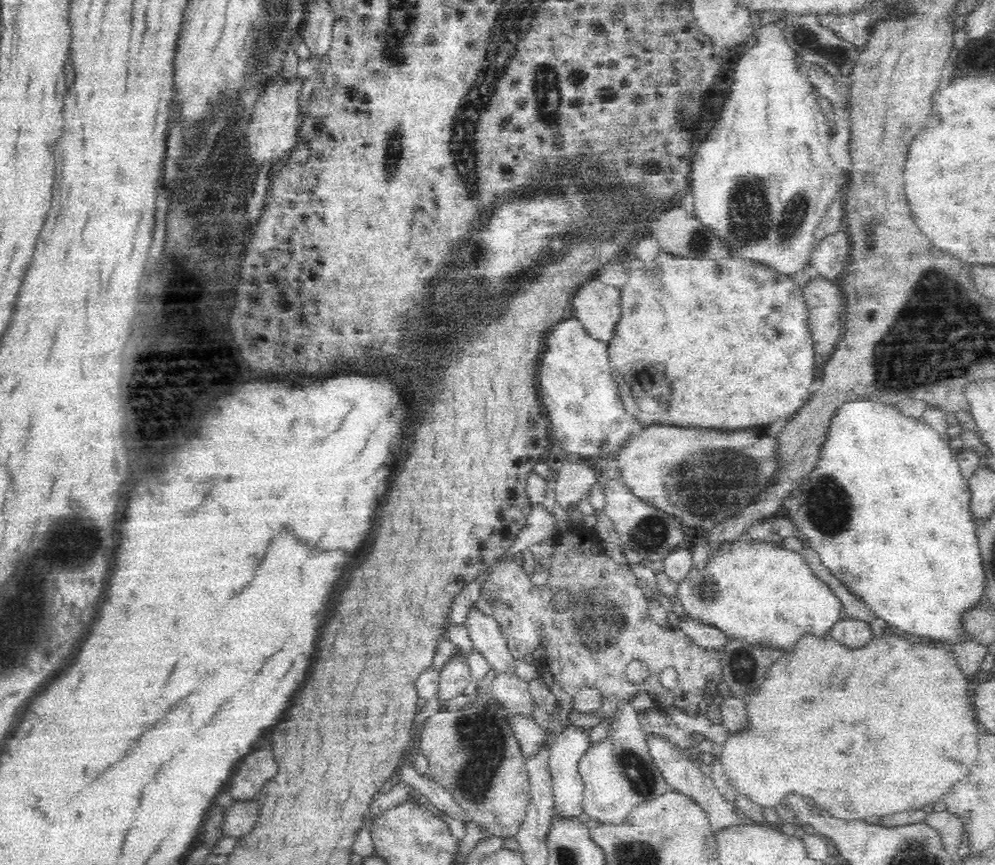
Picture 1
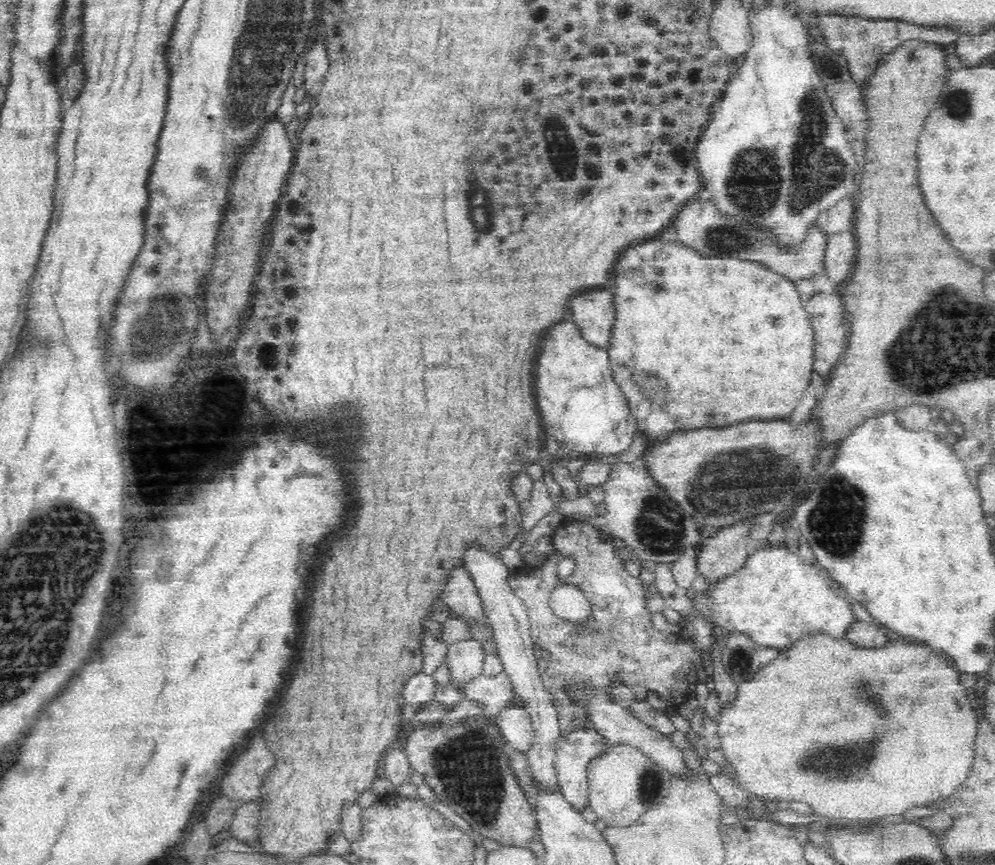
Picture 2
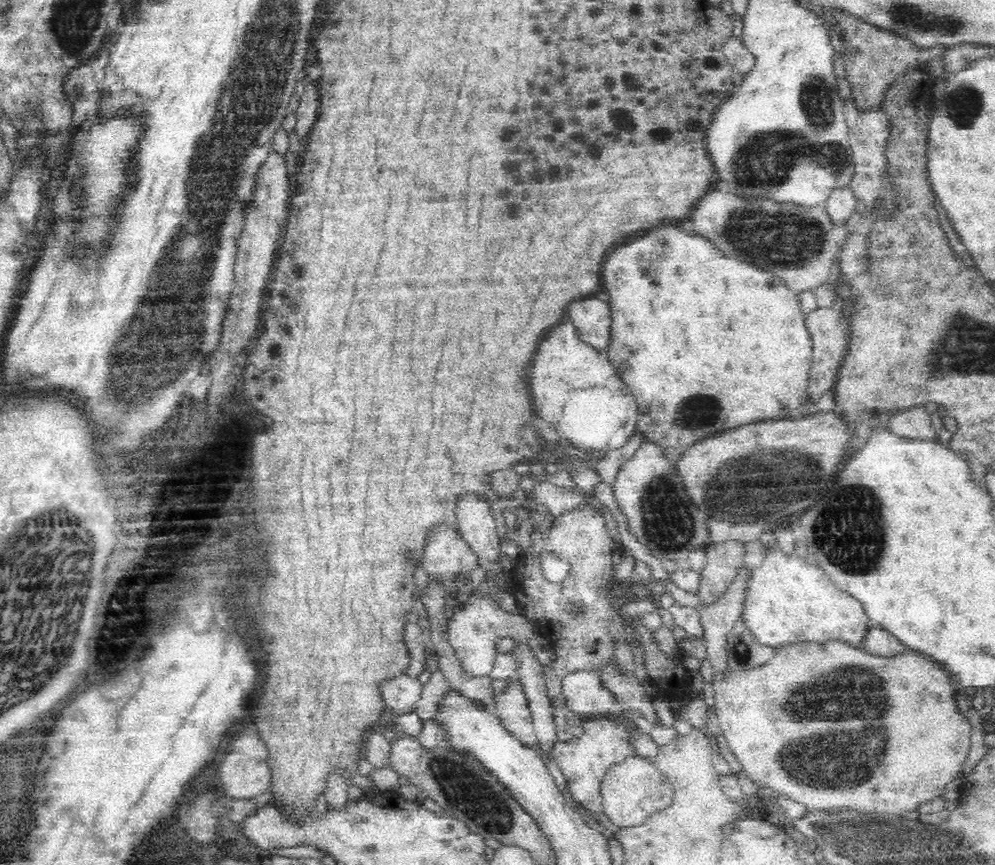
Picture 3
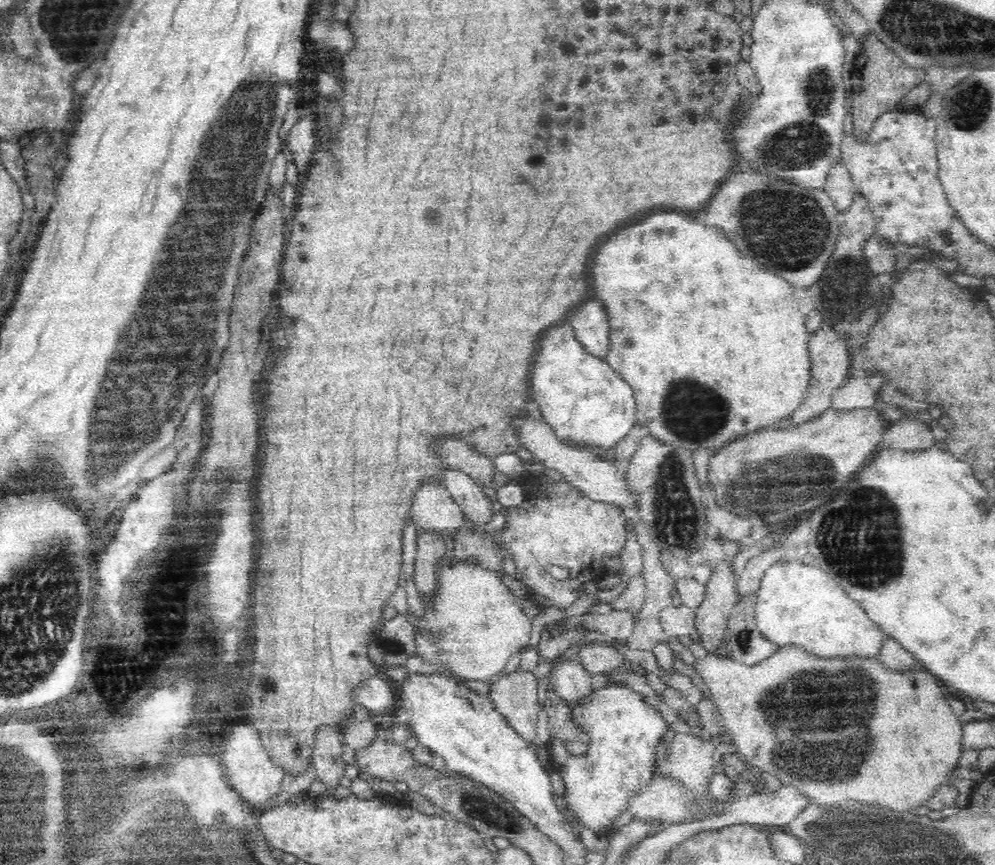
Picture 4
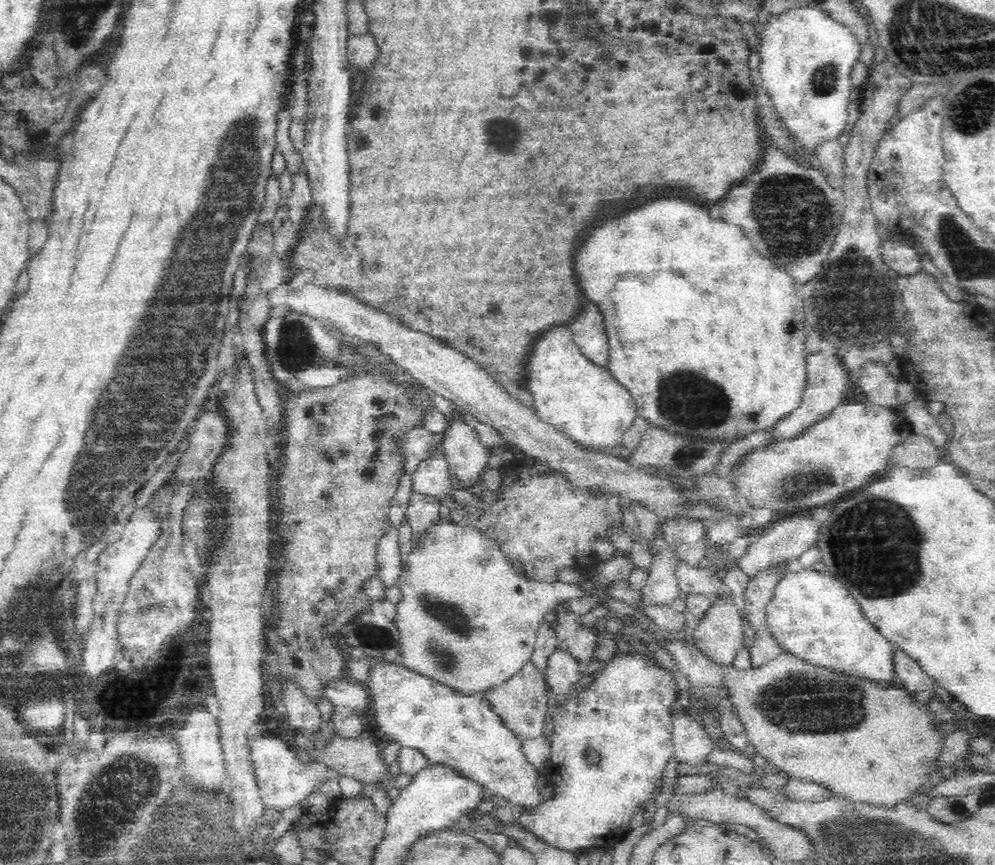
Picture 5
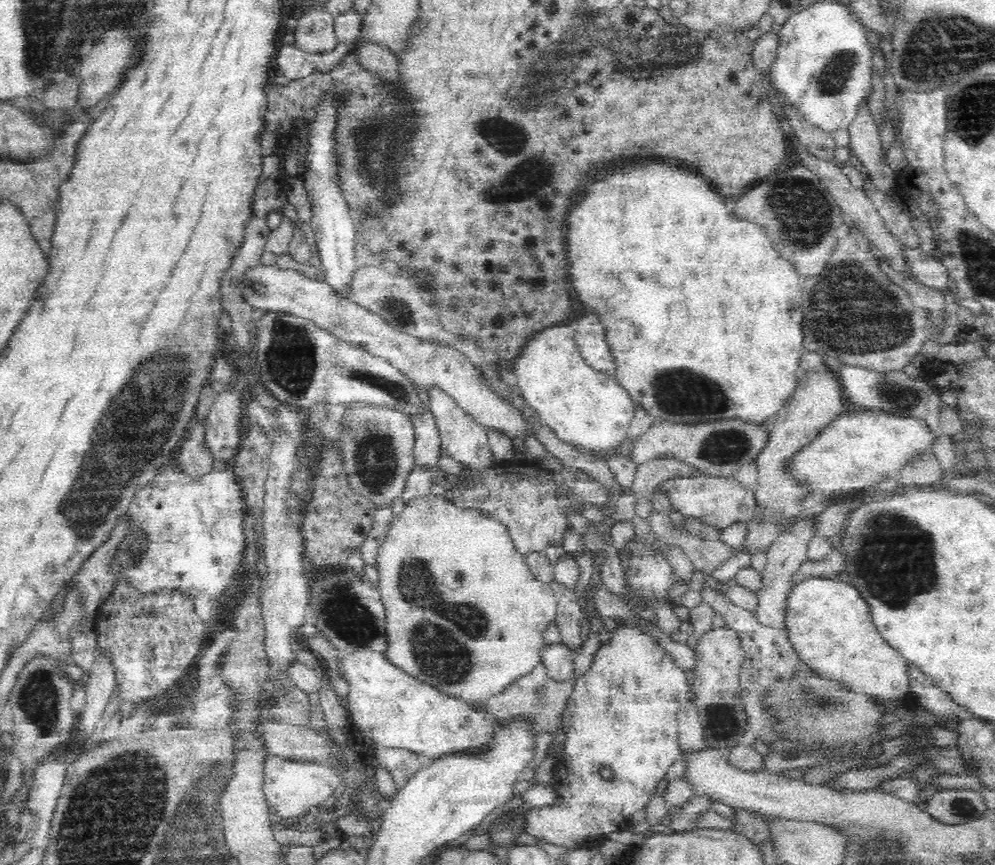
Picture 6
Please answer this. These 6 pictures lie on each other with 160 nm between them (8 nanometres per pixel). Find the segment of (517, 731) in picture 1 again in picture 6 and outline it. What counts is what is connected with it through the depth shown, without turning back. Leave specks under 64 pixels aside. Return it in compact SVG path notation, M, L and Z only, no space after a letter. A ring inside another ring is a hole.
M544 663L538 664L528 674L521 676L518 680L510 683L500 694L490 697L483 703L487 712L496 719L498 724L508 726L514 720L525 720L527 722L527 730L531 730L531 734L555 734L560 728L562 720L562 712L567 707L567 698L573 692L573 681L560 683L549 677L547 668Z

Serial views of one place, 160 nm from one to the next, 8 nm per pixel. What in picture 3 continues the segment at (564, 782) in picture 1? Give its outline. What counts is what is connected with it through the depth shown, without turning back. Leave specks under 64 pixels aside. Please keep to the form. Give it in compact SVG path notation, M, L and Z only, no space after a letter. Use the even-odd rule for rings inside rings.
M583 718L583 733L567 741L558 740L554 745L553 757L567 782L567 789L573 798L586 810L600 814L599 782L602 775L615 763L633 754L627 741L625 726L618 726L607 718Z

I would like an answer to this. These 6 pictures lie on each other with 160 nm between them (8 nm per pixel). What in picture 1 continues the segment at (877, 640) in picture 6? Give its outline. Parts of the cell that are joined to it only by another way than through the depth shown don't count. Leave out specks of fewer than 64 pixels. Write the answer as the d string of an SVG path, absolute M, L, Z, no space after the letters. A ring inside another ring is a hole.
M740 538L734 539L733 541L722 541L718 548L714 548L710 553L708 560L706 560L706 564L704 564L702 568L691 568L689 573L685 574L684 578L681 578L680 582L676 583L676 597L681 600L687 618L704 624L705 626L720 630L720 632L723 632L726 640L740 640L751 645L762 645L763 647L780 649L785 652L791 651L794 646L796 646L796 643L805 635L821 637L824 634L829 634L834 640L837 640L840 644L848 648L856 649L861 646L866 646L868 641L874 638L870 624L860 619L840 619L840 613L843 611L840 599L828 588L828 585L824 581L812 574L812 570L808 567L808 564L804 562L803 557L803 553L799 550L791 551L775 543L770 543L768 540L750 539L748 541L746 538Z

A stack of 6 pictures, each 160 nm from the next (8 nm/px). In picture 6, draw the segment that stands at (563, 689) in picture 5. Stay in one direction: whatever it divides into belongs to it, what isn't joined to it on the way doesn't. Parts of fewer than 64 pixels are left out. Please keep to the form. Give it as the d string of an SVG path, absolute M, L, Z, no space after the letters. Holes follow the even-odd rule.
M564 643L545 644L541 652L541 662L546 665L550 678L565 683L574 679L575 651Z

